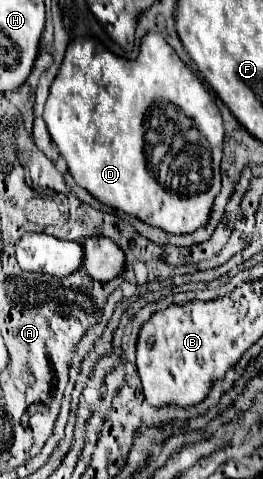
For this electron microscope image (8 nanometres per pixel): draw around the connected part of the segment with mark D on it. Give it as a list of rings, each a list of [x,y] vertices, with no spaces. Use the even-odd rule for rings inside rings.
[[[149,31],[143,37],[137,59],[119,57],[93,37],[71,41],[67,45],[59,73],[51,83],[43,119],[53,143],[65,157],[75,183],[87,189],[97,201],[113,209],[121,209],[127,215],[171,235],[193,233],[207,223],[213,199],[221,189],[219,163],[223,145],[223,119],[201,79],[185,67],[173,47],[165,43],[163,37],[157,37],[157,33]],[[149,101],[165,101],[173,105],[153,105],[145,119],[143,113],[149,109]]]

